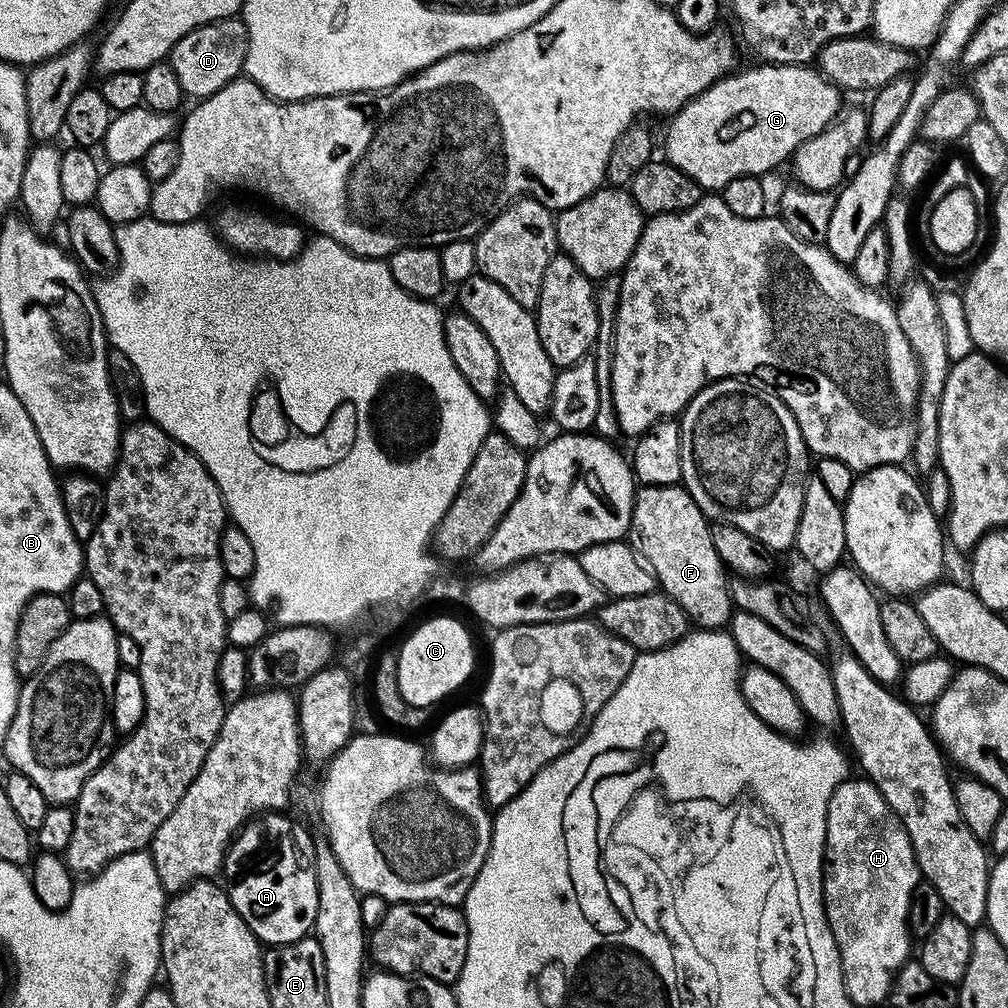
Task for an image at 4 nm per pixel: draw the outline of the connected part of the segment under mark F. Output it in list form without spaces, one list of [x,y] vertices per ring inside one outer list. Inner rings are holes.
[[[674,484],[637,487],[630,536],[640,559],[652,569],[659,591],[674,598],[693,625],[720,630],[731,621],[734,605],[729,581],[724,581],[726,567],[714,550],[709,525],[687,488]]]

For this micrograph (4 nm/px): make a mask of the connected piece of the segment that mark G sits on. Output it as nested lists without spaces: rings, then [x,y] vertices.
[[[765,63],[759,67],[748,68],[745,72],[736,70],[723,76],[669,119],[672,121],[664,136],[663,155],[667,163],[694,178],[702,190],[722,190],[728,183],[743,176],[763,177],[763,172],[778,167],[784,159],[785,163],[800,149],[802,142],[823,132],[841,115],[841,89],[830,83],[815,67]]]

